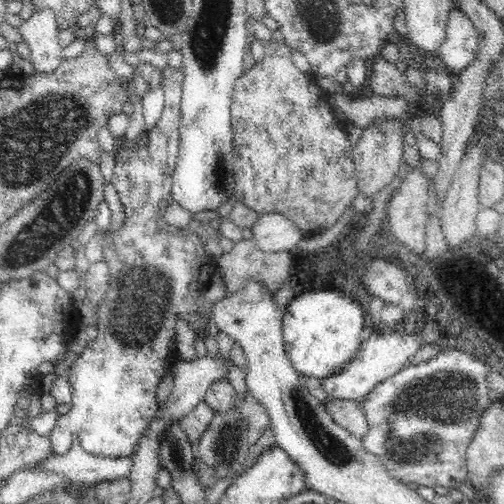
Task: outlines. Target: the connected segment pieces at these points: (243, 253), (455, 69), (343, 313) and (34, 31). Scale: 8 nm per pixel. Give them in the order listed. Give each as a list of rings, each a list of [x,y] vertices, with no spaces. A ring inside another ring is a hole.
[[[241,239],[234,243],[231,251],[215,259],[215,266],[225,282],[226,297],[239,292],[239,289],[250,280],[261,282],[267,288],[268,293],[275,294],[278,288],[282,288],[282,284],[290,279],[292,257],[291,251],[264,252],[257,247],[253,239]]]
[[[454,8],[448,13],[445,38],[437,54],[450,72],[459,74],[476,60],[479,41],[476,25],[462,11]]]
[[[316,290],[306,292],[302,296],[296,296],[286,309],[283,317],[283,342],[285,350],[293,368],[300,374],[302,379],[314,377],[324,380],[335,376],[346,369],[348,364],[356,357],[363,344],[360,336],[364,334],[364,312],[356,298],[342,290]]]
[[[34,9],[32,16],[19,27],[21,40],[28,43],[31,72],[48,74],[63,61],[63,48],[58,43],[58,25],[53,10]]]

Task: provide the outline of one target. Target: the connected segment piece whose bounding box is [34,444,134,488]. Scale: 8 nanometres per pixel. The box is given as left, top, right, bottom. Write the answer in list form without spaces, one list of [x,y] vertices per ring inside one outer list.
[[[78,444],[64,456],[50,455],[34,467],[38,471],[58,473],[70,480],[73,487],[91,487],[96,483],[129,478],[134,466],[131,456],[106,458],[86,453]]]

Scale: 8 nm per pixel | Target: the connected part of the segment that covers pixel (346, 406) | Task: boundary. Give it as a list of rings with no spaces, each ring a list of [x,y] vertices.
[[[328,398],[326,403],[330,416],[353,436],[362,439],[370,431],[370,425],[366,422],[366,415],[358,401]]]

